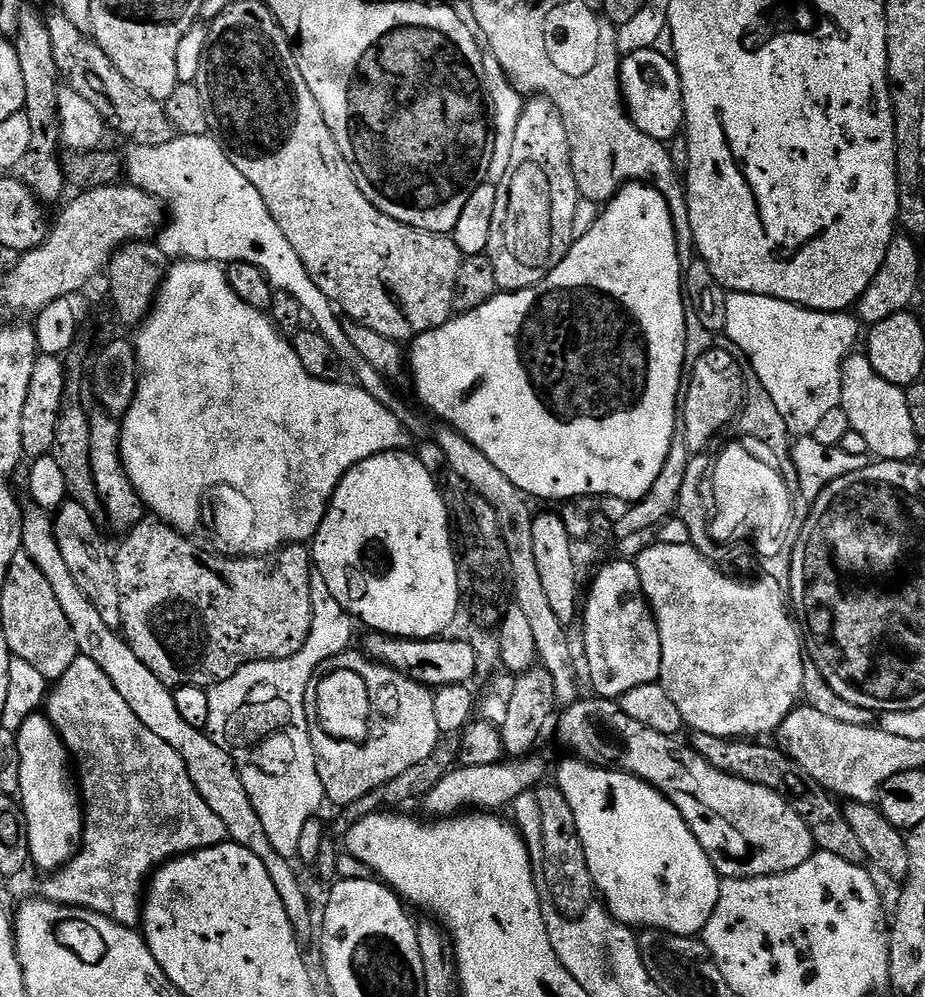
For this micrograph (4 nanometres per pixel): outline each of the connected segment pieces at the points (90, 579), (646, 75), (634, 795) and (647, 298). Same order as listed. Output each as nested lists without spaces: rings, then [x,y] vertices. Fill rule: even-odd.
[[[71,498],[65,499],[59,508],[55,509],[52,522],[52,533],[56,536],[58,550],[62,550],[62,559],[70,574],[74,574],[74,582],[82,589],[82,594],[90,598],[94,610],[102,614],[102,622],[114,629],[121,627],[120,622],[120,591],[116,577],[116,561],[113,553],[108,552],[104,540],[100,537],[101,525],[78,502]]]
[[[655,48],[634,50],[634,54],[620,61],[620,90],[624,94],[624,107],[628,116],[650,138],[669,142],[681,135],[685,127],[684,95],[680,75],[675,63],[669,57],[658,54]]]
[[[579,758],[564,760],[556,768],[554,783],[562,790],[570,810],[574,810],[574,822],[578,822],[578,838],[582,838],[582,850],[586,850],[586,862],[590,866],[596,891],[608,913],[619,924],[627,924],[633,930],[655,930],[670,936],[699,937],[714,906],[718,906],[722,877],[710,862],[706,850],[698,846],[698,838],[686,826],[682,814],[657,788],[650,787],[628,772],[611,766],[597,766]]]
[[[633,182],[624,185],[616,191],[615,196],[603,205],[602,211],[598,219],[594,222],[594,226],[590,226],[590,230],[586,230],[586,234],[575,237],[572,241],[572,247],[562,258],[562,262],[558,262],[558,266],[549,272],[548,277],[540,284],[536,284],[532,288],[523,288],[517,292],[501,291],[499,294],[492,296],[482,306],[478,306],[469,312],[462,312],[453,315],[451,320],[447,320],[442,326],[438,326],[434,330],[424,332],[415,340],[411,341],[412,356],[410,352],[410,368],[412,364],[412,384],[416,387],[416,396],[433,412],[436,416],[444,419],[443,423],[447,427],[455,428],[461,432],[468,441],[478,450],[482,450],[482,454],[486,454],[486,458],[490,458],[490,462],[494,462],[494,466],[498,466],[498,470],[502,470],[502,474],[506,474],[506,478],[510,478],[510,482],[514,482],[514,486],[518,486],[518,490],[524,493],[525,497],[533,498],[537,496],[540,500],[568,500],[564,502],[576,502],[579,496],[595,496],[601,498],[604,496],[613,496],[614,498],[624,499],[629,502],[637,502],[643,499],[645,495],[654,486],[658,476],[662,474],[663,467],[666,466],[667,456],[671,454],[672,439],[678,435],[678,401],[682,396],[682,381],[686,376],[686,360],[684,364],[684,355],[690,352],[690,316],[686,310],[685,285],[682,283],[682,257],[678,246],[676,245],[676,231],[674,230],[674,222],[670,214],[670,206],[666,202],[666,198],[658,189],[652,187],[651,184],[643,182]]]

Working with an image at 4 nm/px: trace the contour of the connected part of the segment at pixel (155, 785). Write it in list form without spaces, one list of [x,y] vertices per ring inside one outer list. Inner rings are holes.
[[[79,654],[74,658],[74,662],[70,662],[70,668],[66,670],[66,674],[62,674],[59,680],[51,685],[46,697],[46,715],[58,730],[60,737],[64,739],[64,745],[67,746],[69,757],[74,761],[74,768],[78,773],[78,791],[82,797],[84,809],[84,836],[80,840],[80,847],[77,848],[76,855],[64,867],[56,869],[45,879],[48,881],[44,884],[43,899],[50,901],[51,904],[71,906],[73,909],[89,908],[90,911],[102,914],[122,926],[136,928],[142,920],[142,893],[145,891],[146,881],[155,873],[156,869],[178,856],[186,856],[200,848],[212,848],[216,844],[225,843],[228,840],[226,826],[222,826],[222,818],[218,818],[218,814],[214,814],[214,810],[210,810],[210,806],[206,806],[206,802],[202,802],[202,794],[198,794],[198,790],[194,790],[194,782],[190,782],[186,762],[182,762],[182,758],[178,758],[178,750],[166,746],[166,742],[162,742],[162,738],[158,738],[158,734],[154,734],[154,730],[146,730],[146,726],[142,726],[142,722],[138,722],[138,714],[134,714],[134,710],[130,710],[130,706],[126,706],[122,694],[118,694],[118,690],[114,690],[114,682],[110,682],[110,678],[106,678],[106,674],[98,666],[98,662],[90,662],[90,658]]]

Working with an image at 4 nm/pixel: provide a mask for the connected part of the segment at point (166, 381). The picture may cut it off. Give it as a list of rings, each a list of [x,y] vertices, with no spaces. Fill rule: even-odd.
[[[176,260],[168,269],[168,274],[164,281],[160,283],[160,291],[156,293],[156,300],[152,303],[151,311],[139,325],[138,331],[134,336],[134,347],[136,349],[136,393],[134,394],[134,402],[130,406],[128,413],[122,417],[120,426],[120,457],[124,463],[126,474],[130,478],[130,482],[134,486],[134,490],[140,495],[140,503],[153,517],[159,518],[168,524],[175,532],[181,532],[197,542],[203,542],[210,546],[213,553],[222,556],[264,556],[268,552],[273,552],[286,544],[304,544],[311,541],[316,535],[318,526],[322,526],[322,518],[328,512],[328,505],[334,493],[336,486],[346,473],[354,466],[358,466],[363,460],[368,460],[371,456],[378,455],[379,452],[399,452],[409,447],[410,433],[402,426],[402,422],[398,422],[398,418],[394,418],[394,414],[390,414],[390,410],[386,410],[386,406],[382,406],[382,402],[378,402],[374,398],[370,398],[370,394],[366,394],[366,390],[362,390],[355,383],[340,384],[341,382],[333,382],[331,380],[319,380],[314,378],[306,370],[306,366],[302,366],[302,362],[298,359],[298,354],[292,348],[291,339],[282,337],[281,329],[272,323],[272,317],[267,311],[250,306],[246,302],[242,302],[242,298],[238,298],[238,294],[234,294],[234,290],[228,281],[227,271],[221,265],[211,260]]]

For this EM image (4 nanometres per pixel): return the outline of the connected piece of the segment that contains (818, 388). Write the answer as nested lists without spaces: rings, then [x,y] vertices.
[[[728,292],[726,296],[726,326],[724,332],[726,336],[732,339],[733,345],[731,344],[731,347],[733,349],[740,348],[741,353],[739,352],[739,355],[746,361],[747,367],[752,368],[754,374],[758,374],[758,382],[762,382],[762,386],[766,386],[766,394],[770,394],[774,406],[778,406],[778,411],[782,413],[782,422],[786,422],[789,433],[796,438],[812,435],[812,432],[818,427],[818,421],[828,411],[840,407],[844,361],[853,355],[855,348],[852,347],[855,346],[856,339],[860,336],[860,328],[862,329],[861,321],[855,315],[849,314],[848,312],[819,312],[818,310],[810,310],[797,304],[791,304],[785,300],[779,300],[778,298],[759,296],[758,294],[746,294],[745,292]]]

